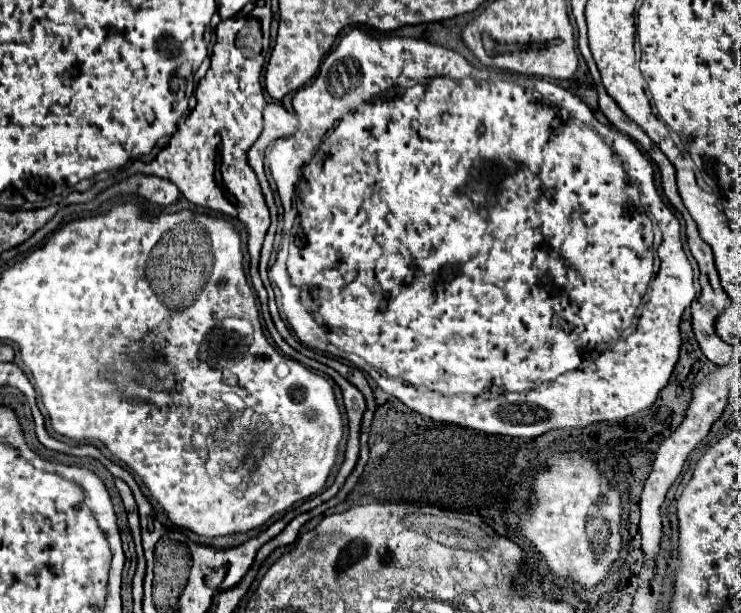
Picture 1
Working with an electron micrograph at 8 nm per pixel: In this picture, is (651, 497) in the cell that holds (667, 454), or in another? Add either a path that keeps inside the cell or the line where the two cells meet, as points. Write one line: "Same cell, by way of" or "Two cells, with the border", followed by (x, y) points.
Same cell, by way of (664, 482)

